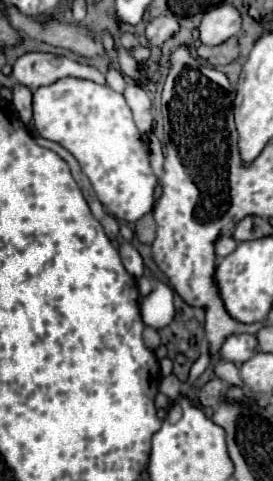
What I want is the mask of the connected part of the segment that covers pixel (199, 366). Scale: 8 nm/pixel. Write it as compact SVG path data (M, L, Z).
M206 353L201 355L190 369L188 383L194 383L200 377L200 375L207 369L209 365L210 354Z

